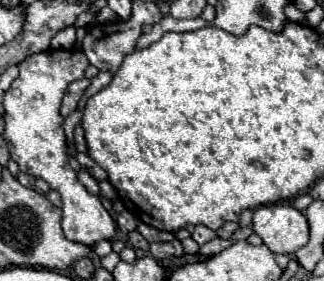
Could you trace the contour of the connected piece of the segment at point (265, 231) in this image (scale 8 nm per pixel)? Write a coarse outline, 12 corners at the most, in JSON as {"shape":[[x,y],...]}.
{"shape":[[290,204],[254,210],[252,230],[276,254],[308,242],[308,222]]}

